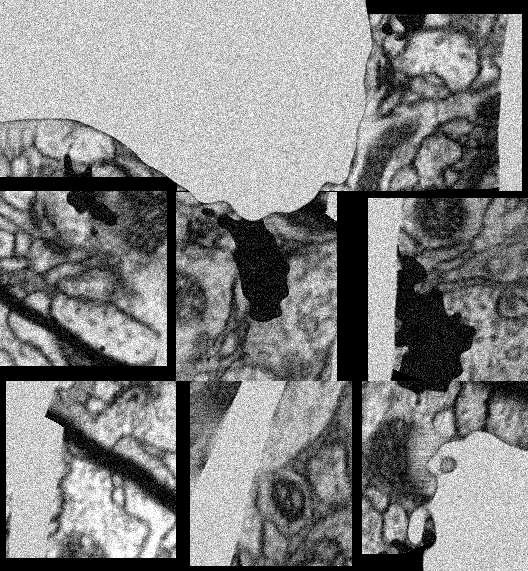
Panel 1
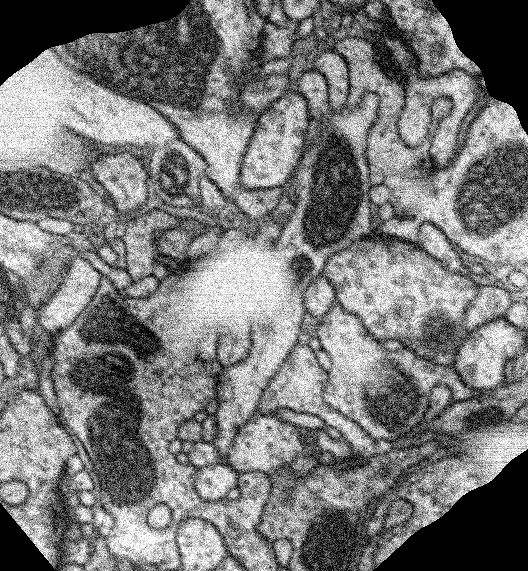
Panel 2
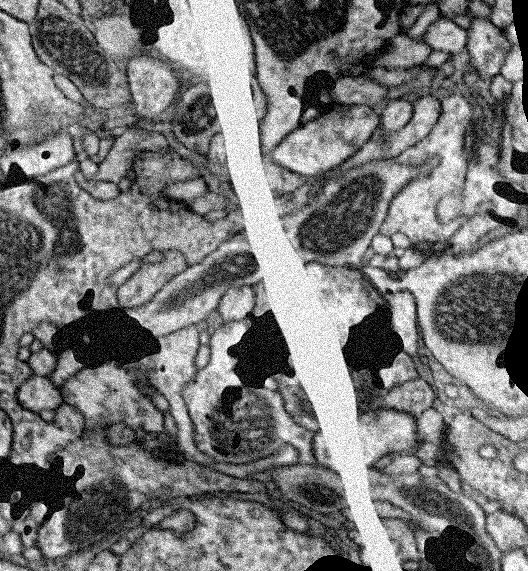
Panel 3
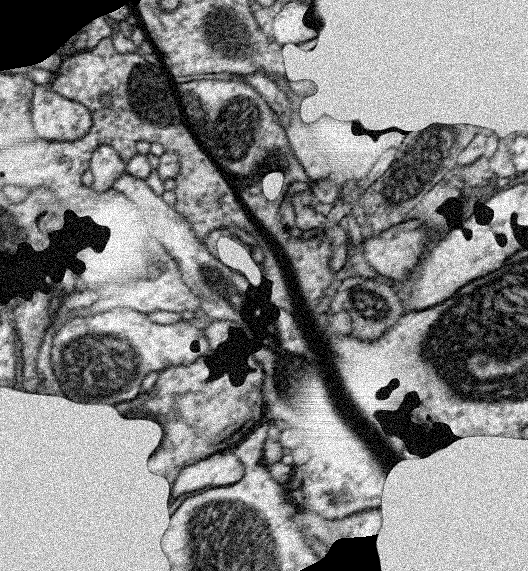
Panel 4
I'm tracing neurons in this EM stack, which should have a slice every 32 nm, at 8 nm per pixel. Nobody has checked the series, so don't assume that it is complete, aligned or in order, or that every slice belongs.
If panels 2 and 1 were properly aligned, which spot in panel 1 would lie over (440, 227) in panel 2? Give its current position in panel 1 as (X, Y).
(229, 288)

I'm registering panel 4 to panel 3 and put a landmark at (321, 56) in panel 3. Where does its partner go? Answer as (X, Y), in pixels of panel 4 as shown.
(425, 385)

